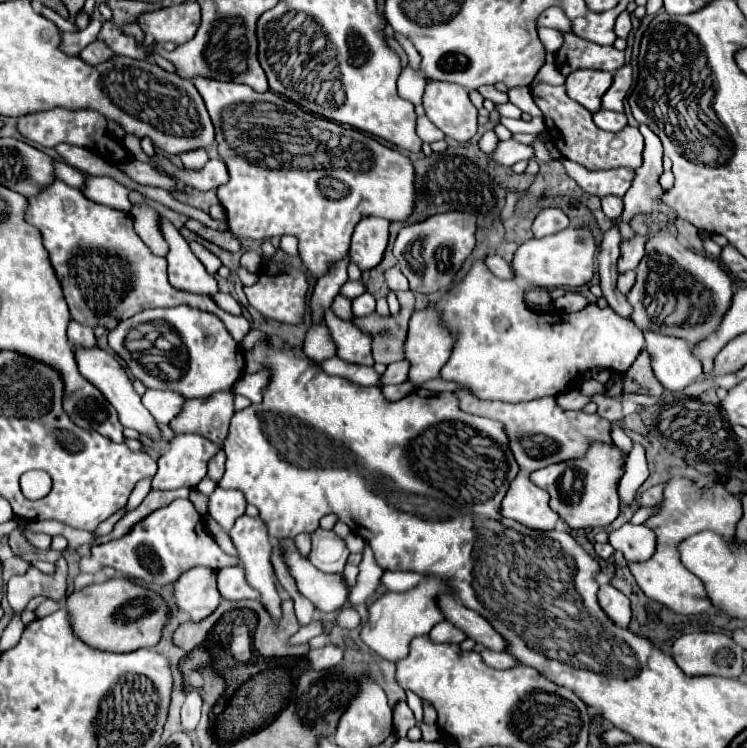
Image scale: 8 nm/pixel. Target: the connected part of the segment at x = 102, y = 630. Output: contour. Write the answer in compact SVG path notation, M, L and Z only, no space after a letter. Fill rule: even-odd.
M122 577L74 591L66 599L66 611L72 631L82 643L110 653L130 653L142 647L154 647L160 641L164 623L168 621L166 603L156 591L138 587Z

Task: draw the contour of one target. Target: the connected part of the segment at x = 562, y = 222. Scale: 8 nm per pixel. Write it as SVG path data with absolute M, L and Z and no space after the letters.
M542 209L532 223L532 233L536 239L540 239L554 235L566 227L568 227L568 217L560 209Z

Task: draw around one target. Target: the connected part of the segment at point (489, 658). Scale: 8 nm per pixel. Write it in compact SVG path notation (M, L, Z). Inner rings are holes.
M484 649L480 655L482 655L482 659L484 659L486 665L496 667L496 669L508 669L508 667L514 667L516 665L516 659L512 655L506 655L506 651Z

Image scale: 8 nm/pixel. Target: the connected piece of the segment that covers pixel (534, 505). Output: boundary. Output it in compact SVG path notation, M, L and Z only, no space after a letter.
M522 473L510 483L510 489L502 501L502 515L542 531L550 531L558 523L558 515L548 505L546 491L536 487L528 475Z

